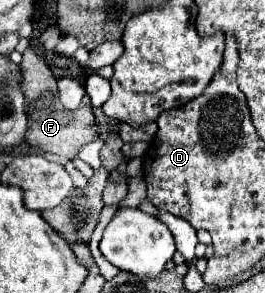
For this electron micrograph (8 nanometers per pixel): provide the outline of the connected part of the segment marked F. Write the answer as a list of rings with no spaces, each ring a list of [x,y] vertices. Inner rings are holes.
[[[27,47],[21,61],[21,75],[23,75],[23,95],[27,101],[27,117],[29,117],[29,131],[27,131],[27,143],[31,147],[37,147],[45,153],[55,153],[67,159],[75,159],[79,149],[99,137],[93,107],[89,101],[85,101],[79,109],[67,111],[63,109],[57,93],[57,79],[47,67],[47,63],[31,49]]]

